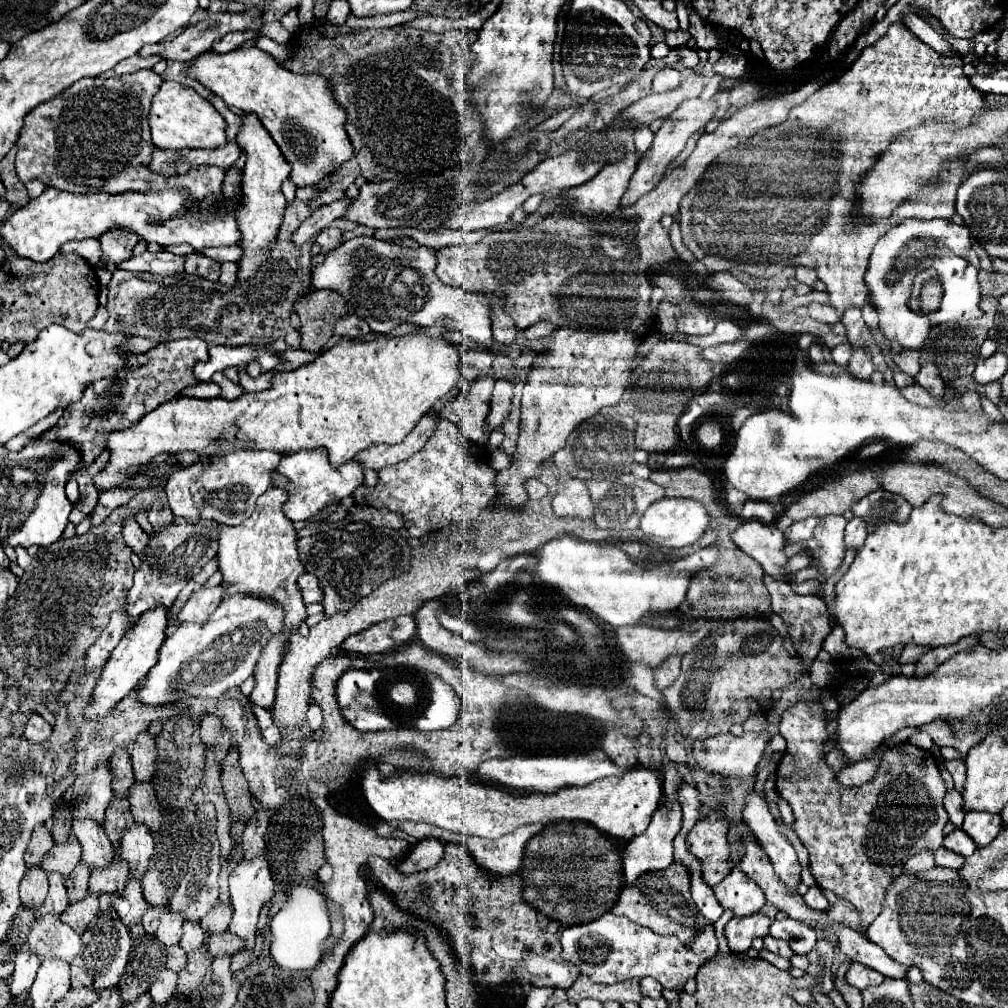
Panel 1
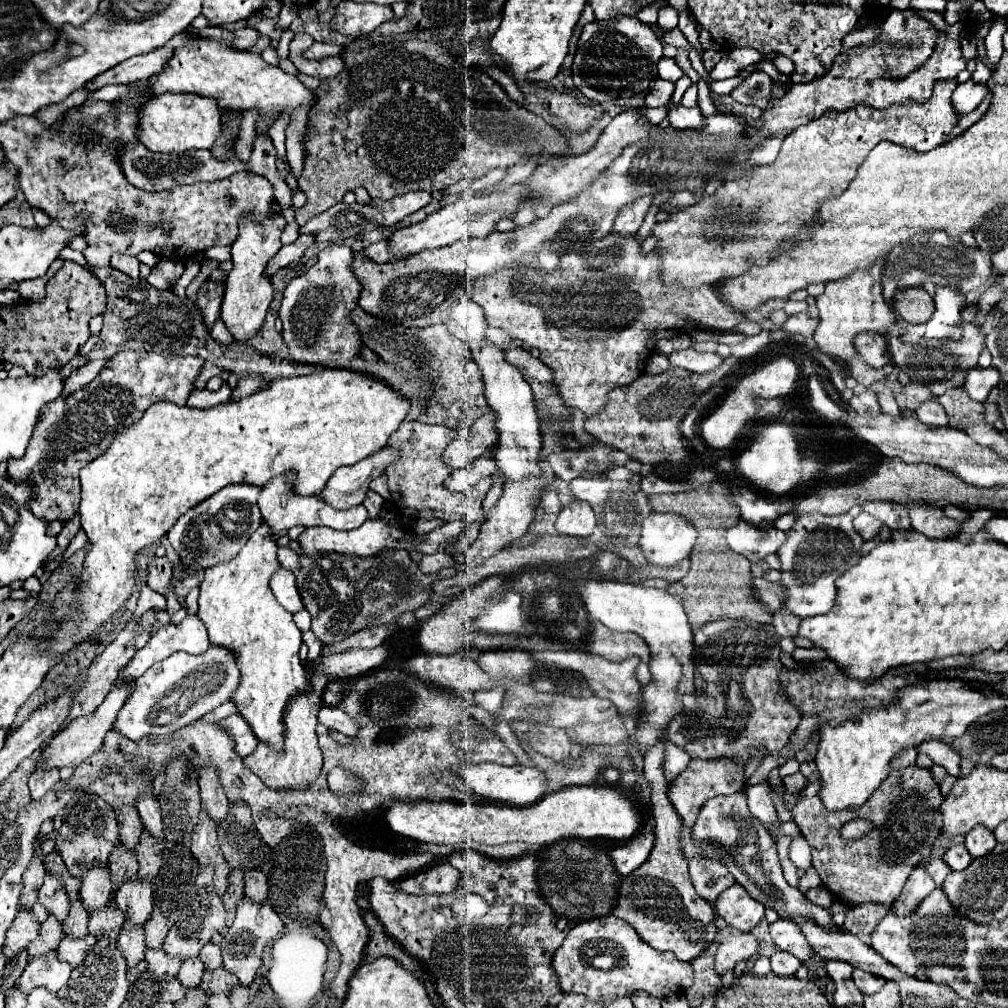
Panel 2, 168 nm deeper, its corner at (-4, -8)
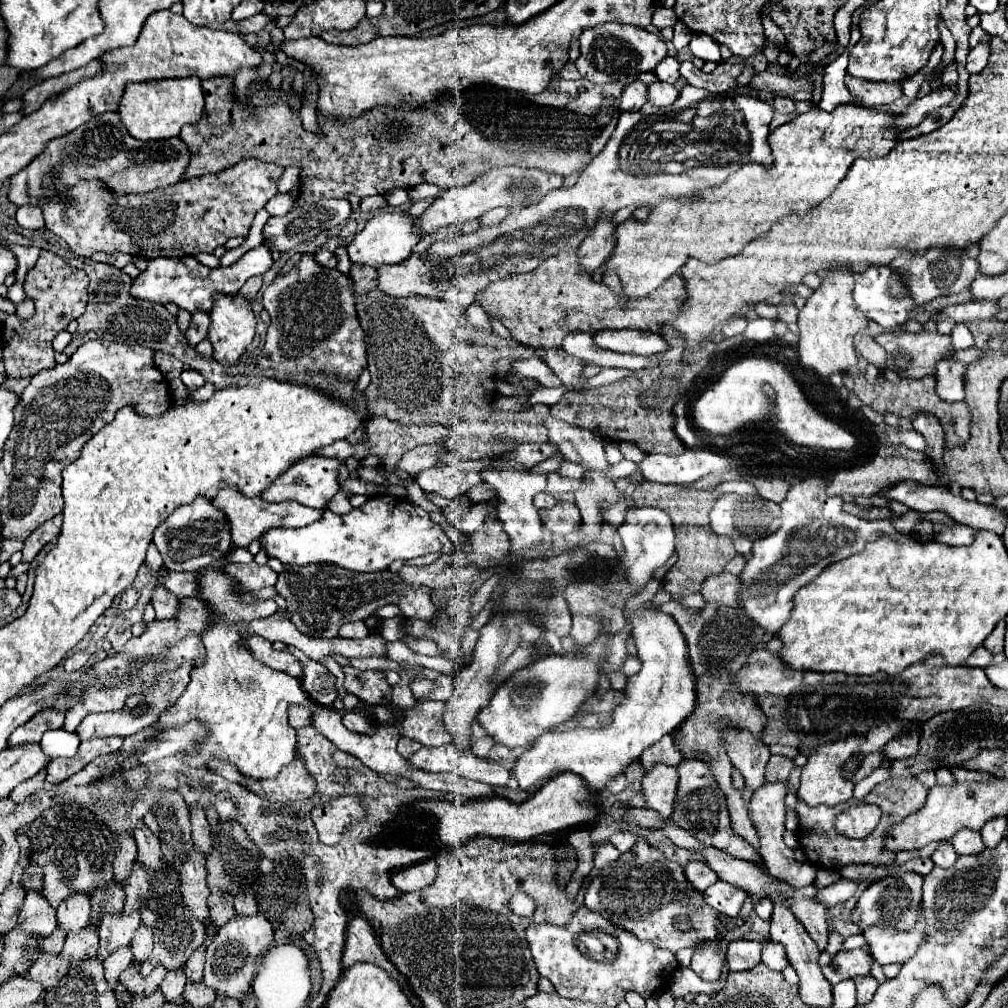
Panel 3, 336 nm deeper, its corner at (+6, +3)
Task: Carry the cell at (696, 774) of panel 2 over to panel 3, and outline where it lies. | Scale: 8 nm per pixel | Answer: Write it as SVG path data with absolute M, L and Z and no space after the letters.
M656 765L642 779L642 797L646 807L656 811L662 819L668 819L674 809L674 795L678 787L676 767Z

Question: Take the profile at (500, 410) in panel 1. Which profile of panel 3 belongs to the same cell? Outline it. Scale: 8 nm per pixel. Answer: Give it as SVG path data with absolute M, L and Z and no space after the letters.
M420 445L408 453L402 455L402 459L398 461L396 469L410 473L410 475L418 475L424 469L430 469L434 465L438 465L438 451L444 451L446 445Z

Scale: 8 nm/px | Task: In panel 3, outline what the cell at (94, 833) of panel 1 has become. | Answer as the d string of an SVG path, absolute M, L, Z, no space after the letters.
M70 895L66 901L56 911L58 927L68 935L68 933L78 933L88 925L90 919L90 899L88 895Z

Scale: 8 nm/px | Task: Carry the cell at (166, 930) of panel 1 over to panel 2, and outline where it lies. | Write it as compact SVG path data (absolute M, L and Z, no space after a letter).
M146 948L146 962L148 970L152 970L158 980L174 978L182 964L178 958L168 958L168 954L164 954L162 948Z

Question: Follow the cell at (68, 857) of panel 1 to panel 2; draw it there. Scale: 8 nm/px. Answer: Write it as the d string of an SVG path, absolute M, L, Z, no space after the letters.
M46 874L44 884L42 884L42 888L38 890L38 902L40 902L48 912L52 912L60 922L66 918L68 908L70 908L70 898L68 898L68 892L66 892L60 876Z

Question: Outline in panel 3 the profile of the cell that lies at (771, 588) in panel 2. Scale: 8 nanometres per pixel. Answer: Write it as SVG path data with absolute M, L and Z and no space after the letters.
M720 573L720 575L708 577L702 583L700 593L706 603L724 605L724 607L738 607L738 585L740 585L740 581L736 579L736 575Z

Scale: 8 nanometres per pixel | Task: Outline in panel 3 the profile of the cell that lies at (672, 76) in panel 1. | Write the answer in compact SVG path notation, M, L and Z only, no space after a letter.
M632 81L630 85L626 85L626 89L622 93L620 109L622 111L638 111L646 101L648 101L646 99L646 85L642 81Z

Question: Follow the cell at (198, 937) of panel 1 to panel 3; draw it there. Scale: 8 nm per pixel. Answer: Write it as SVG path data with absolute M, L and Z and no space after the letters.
M178 969L178 971L170 971L166 975L164 983L160 985L160 991L162 991L162 995L164 995L164 999L168 1003L174 1003L174 1001L180 1001L182 999L184 985L186 985L186 975Z

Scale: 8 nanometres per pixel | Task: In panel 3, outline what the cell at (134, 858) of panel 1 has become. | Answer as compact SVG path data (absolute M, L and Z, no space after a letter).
M108 915L102 919L102 925L98 929L100 937L100 949L98 959L106 959L116 947L130 945L136 929L140 927L140 915Z

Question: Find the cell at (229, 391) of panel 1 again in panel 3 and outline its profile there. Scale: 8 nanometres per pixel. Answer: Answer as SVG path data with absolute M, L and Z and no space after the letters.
M192 369L182 371L180 379L182 379L182 383L186 385L186 389L190 389L190 391L194 391L194 389L198 389L198 387L204 385L204 377L202 377L198 371L192 371Z

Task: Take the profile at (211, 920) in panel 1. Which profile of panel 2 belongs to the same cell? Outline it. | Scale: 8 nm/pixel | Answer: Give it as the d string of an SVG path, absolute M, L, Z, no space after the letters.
M212 940L200 950L200 958L206 964L206 968L218 968L222 964L222 954L220 954L220 946L214 944Z

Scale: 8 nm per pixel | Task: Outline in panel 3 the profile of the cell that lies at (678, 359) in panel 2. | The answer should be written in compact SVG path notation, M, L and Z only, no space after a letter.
M618 329L618 331L598 331L594 333L594 343L602 349L618 351L618 353L632 353L632 355L656 355L668 349L668 343L662 335L640 331L640 329Z

